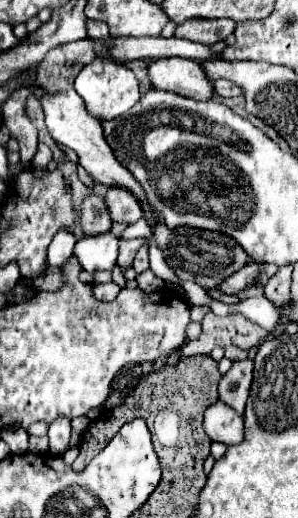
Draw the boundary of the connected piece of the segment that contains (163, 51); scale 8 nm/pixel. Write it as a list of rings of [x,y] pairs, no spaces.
[[[110,38],[108,40],[112,48],[112,56],[116,60],[156,60],[156,58],[168,58],[168,56],[182,56],[192,58],[196,62],[214,60],[220,58],[220,54],[214,54],[208,46],[194,44],[188,40],[178,38]]]

